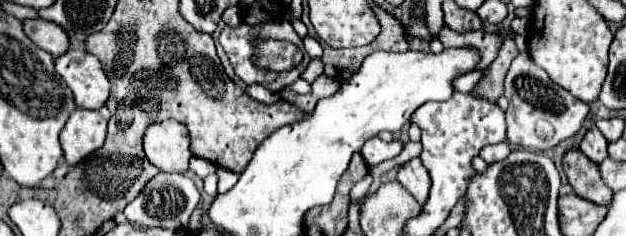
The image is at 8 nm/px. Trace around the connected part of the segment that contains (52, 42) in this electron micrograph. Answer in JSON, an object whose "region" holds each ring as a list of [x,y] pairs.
{"region":[[[27,19],[23,23],[23,29],[37,47],[51,53],[55,59],[69,51],[69,35],[63,29],[59,29],[59,25],[51,25],[51,21]]]}

